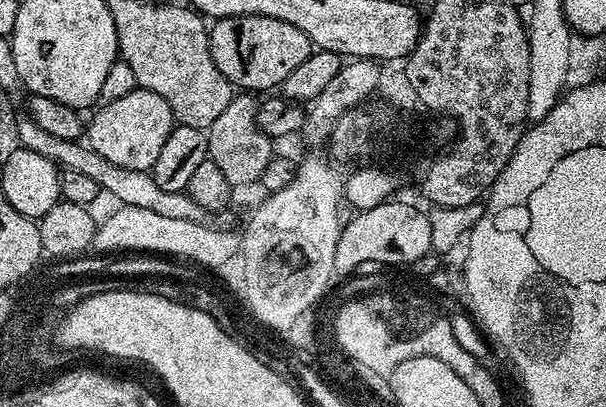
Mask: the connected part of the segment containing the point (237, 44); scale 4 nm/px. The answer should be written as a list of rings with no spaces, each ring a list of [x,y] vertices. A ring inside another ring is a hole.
[[[225,16],[210,25],[209,35],[217,70],[221,70],[221,74],[225,74],[227,81],[236,89],[250,90],[255,94],[259,94],[262,88],[278,89],[313,51],[310,38],[297,30],[297,26],[281,22],[281,18]]]

